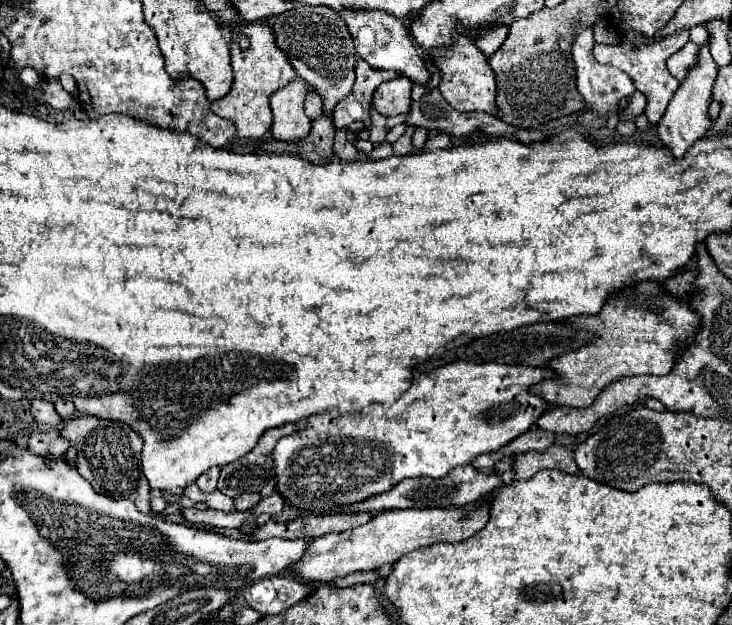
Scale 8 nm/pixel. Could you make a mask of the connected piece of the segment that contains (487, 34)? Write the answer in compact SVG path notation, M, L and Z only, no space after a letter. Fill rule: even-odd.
M490 27L490 31L482 31L482 35L478 35L478 43L474 45L482 49L486 57L490 57L506 41L506 35L508 35L508 27Z

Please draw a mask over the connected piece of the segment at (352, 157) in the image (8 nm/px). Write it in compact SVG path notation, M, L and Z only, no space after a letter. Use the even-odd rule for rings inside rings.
M338 129L334 137L334 155L342 161L356 161L358 159L358 149L348 141L346 129Z

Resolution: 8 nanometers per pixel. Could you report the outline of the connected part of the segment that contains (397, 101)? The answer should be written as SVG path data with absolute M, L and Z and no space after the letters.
M396 77L392 81L386 81L378 87L378 91L372 97L372 105L382 113L382 115L400 115L408 113L412 105L412 81L408 77Z

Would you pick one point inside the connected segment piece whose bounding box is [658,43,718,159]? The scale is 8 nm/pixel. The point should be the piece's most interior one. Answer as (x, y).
(686, 120)

